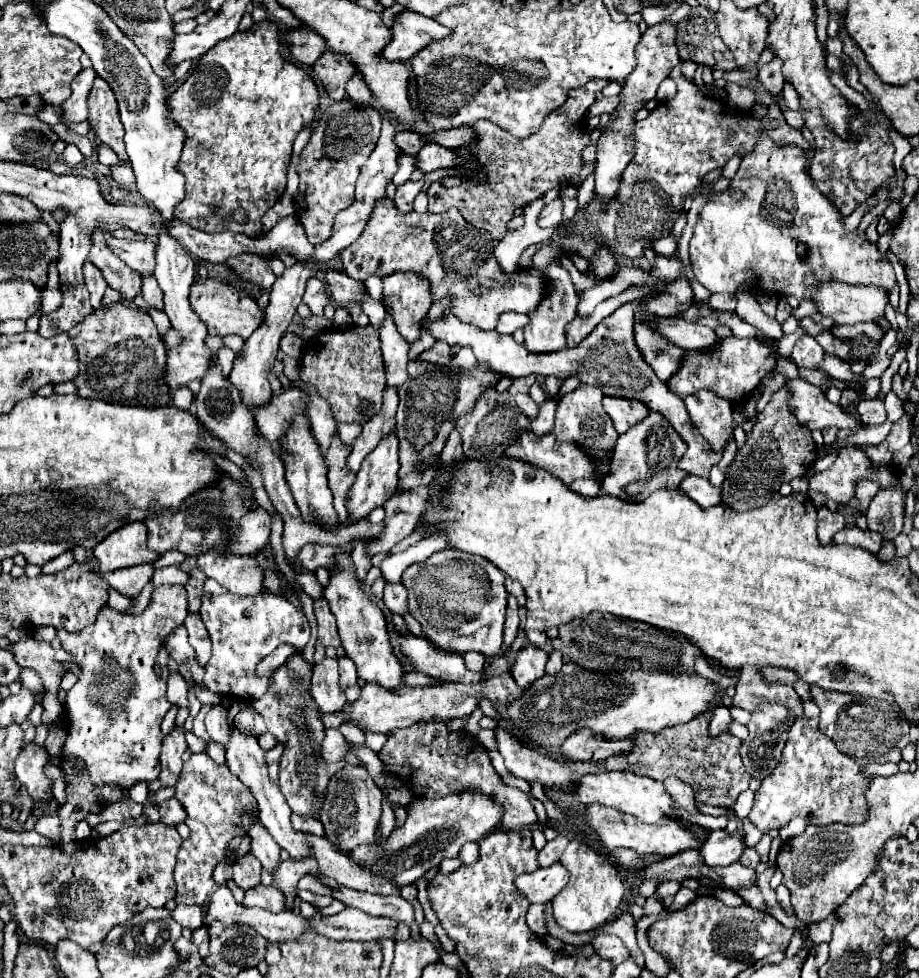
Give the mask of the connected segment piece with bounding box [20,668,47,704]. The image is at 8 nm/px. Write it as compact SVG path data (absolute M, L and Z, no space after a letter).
M20 668L20 679L23 687L33 691L35 694L40 695L36 696L37 703L42 704L44 695L46 694L46 689L42 688L42 681L40 676L36 674L33 670L27 668Z

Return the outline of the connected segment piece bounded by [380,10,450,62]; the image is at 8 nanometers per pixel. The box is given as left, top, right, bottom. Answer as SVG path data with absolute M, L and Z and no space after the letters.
M404 10L394 18L392 42L380 52L388 62L410 60L418 50L428 46L432 40L442 40L450 30L440 26L436 20Z

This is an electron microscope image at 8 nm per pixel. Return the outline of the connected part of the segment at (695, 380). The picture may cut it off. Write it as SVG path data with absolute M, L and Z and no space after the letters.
M724 338L712 352L688 352L682 368L670 378L668 388L678 394L680 398L686 398L688 394L694 394L696 390L712 390L720 398L728 398L730 402L742 402L760 382L766 374L770 374L776 368L776 362L780 356L774 352L772 346L756 340L756 338Z

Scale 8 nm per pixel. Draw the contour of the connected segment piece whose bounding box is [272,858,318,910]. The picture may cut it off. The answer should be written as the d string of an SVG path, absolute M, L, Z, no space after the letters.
M300 858L300 860L286 860L276 866L272 872L272 886L276 886L286 899L285 910L293 908L294 899L297 896L297 883L302 874L318 872L314 858Z

